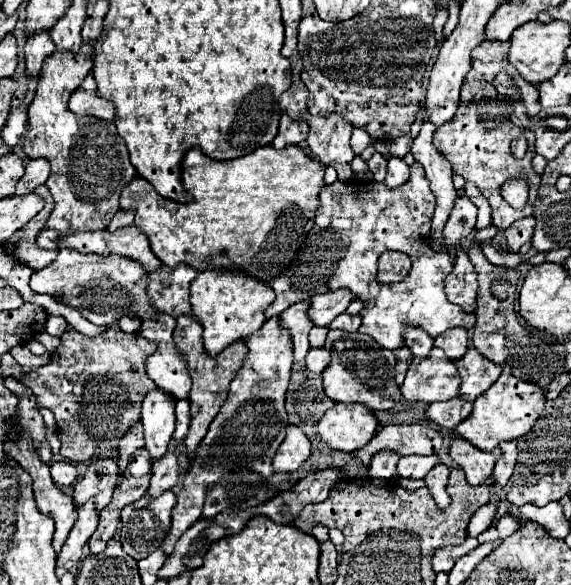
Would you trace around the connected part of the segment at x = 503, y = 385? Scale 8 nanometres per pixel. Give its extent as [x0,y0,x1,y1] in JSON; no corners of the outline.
[453,365,545,451]

